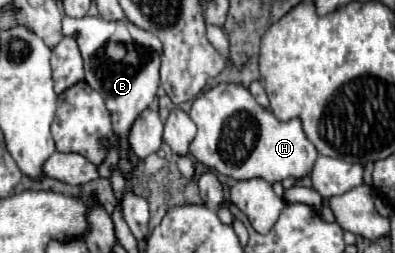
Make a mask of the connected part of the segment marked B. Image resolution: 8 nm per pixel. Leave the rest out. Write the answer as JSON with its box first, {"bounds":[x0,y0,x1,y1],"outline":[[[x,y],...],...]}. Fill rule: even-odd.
{"bounds":[62,18,162,172],"outline":[[[68,18],[62,20],[62,36],[74,36],[80,48],[80,54],[84,58],[84,72],[86,72],[86,84],[92,86],[96,92],[102,94],[106,100],[106,108],[112,116],[114,132],[120,140],[122,148],[122,160],[120,170],[130,172],[132,164],[126,160],[128,150],[128,130],[132,122],[140,116],[142,110],[150,106],[150,102],[156,98],[158,86],[160,86],[160,62],[162,62],[162,42],[156,38],[156,34],[148,30],[140,30],[140,26],[120,20],[120,22],[106,22],[102,18]],[[120,42],[126,48],[126,56],[122,60],[114,60],[112,56],[100,56],[100,50],[110,44]]]}

